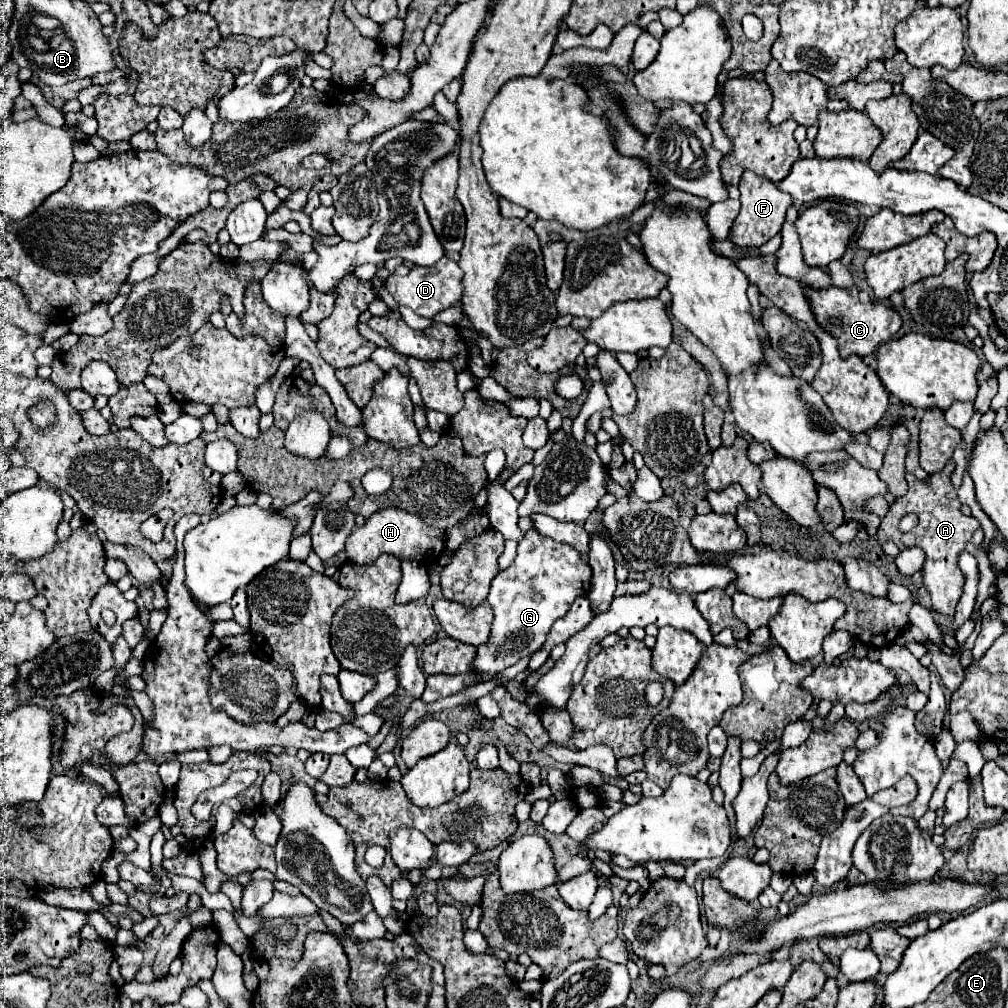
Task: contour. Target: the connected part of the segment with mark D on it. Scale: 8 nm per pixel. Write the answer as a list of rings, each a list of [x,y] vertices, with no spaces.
[[[443,257],[443,259],[441,259],[437,265],[433,265],[433,267],[413,267],[413,269],[409,271],[409,275],[405,275],[405,277],[391,275],[391,277],[387,279],[387,291],[393,295],[393,299],[395,299],[399,305],[405,305],[405,307],[413,309],[419,317],[431,319],[431,317],[435,317],[437,313],[441,313],[443,309],[453,307],[455,303],[461,301],[461,295],[463,295],[461,277],[463,277],[463,271],[459,269],[459,265],[457,265],[453,259]]]

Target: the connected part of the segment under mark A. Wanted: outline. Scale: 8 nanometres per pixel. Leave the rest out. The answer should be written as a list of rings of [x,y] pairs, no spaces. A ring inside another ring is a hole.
[[[949,459],[941,471],[929,475],[927,479],[915,479],[911,473],[907,473],[909,491],[903,497],[895,497],[895,503],[889,505],[889,511],[879,527],[881,541],[889,539],[897,547],[915,545],[925,551],[927,561],[923,565],[923,577],[925,577],[925,587],[931,593],[933,609],[949,617],[953,617],[955,613],[955,607],[959,603],[959,597],[963,593],[963,583],[965,583],[965,577],[957,565],[959,553],[965,549],[971,535],[979,529],[979,521],[975,517],[967,517],[959,511],[961,503],[957,499],[955,487],[951,485],[953,471],[955,471],[955,461]],[[907,513],[915,513],[919,517],[919,525],[909,533],[901,533],[899,521]]]

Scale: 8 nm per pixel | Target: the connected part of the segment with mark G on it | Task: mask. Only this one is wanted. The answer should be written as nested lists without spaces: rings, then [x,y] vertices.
[[[529,529],[517,545],[515,561],[491,581],[487,601],[495,619],[489,641],[477,647],[475,669],[497,675],[519,659],[539,651],[551,625],[569,611],[575,597],[585,595],[587,591],[591,591],[591,567],[589,563],[583,563],[579,551]]]

